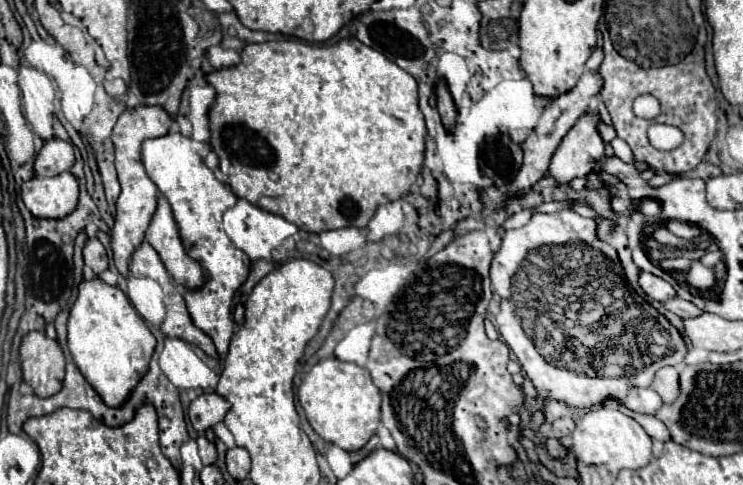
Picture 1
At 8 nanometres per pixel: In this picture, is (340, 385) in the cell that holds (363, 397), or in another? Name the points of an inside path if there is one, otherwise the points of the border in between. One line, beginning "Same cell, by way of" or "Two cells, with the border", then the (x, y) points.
Same cell, by way of (352, 385)

